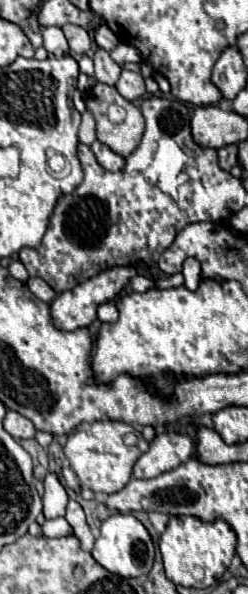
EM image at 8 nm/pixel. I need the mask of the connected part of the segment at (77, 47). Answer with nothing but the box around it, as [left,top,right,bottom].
[61,25,91,53]

